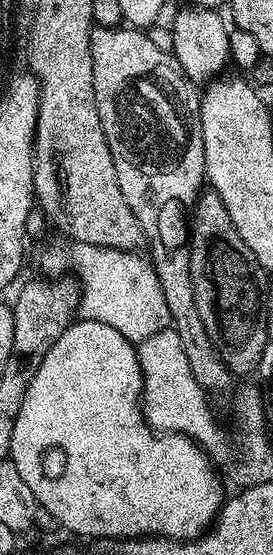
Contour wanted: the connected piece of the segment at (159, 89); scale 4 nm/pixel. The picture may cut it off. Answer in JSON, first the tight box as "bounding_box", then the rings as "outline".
{"bounding_box":[90,25,236,395],"outline":[[[95,25],[90,33],[90,51],[96,108],[112,152],[112,164],[116,164],[116,180],[120,180],[120,192],[124,192],[124,200],[128,200],[128,208],[132,208],[132,216],[136,216],[148,246],[150,242],[148,258],[159,278],[172,329],[176,336],[180,336],[184,356],[188,356],[188,364],[202,389],[211,395],[226,394],[233,388],[236,378],[216,352],[204,328],[204,320],[200,320],[200,308],[196,308],[196,292],[192,288],[190,271],[188,215],[199,194],[203,193],[206,182],[199,87],[187,79],[173,53],[160,51],[149,40],[148,34],[138,28]]]}

